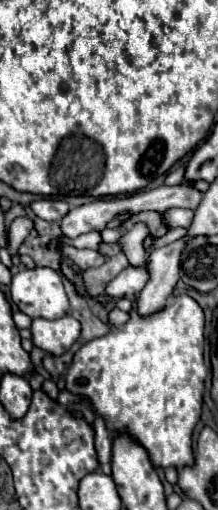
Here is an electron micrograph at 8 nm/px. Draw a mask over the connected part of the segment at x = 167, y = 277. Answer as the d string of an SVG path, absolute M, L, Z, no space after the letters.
M188 235L180 237L178 241L170 243L168 247L162 247L158 251L152 251L148 257L148 269L150 269L150 281L138 295L138 313L150 315L154 311L160 311L166 301L170 299L180 271L180 255L188 243Z

